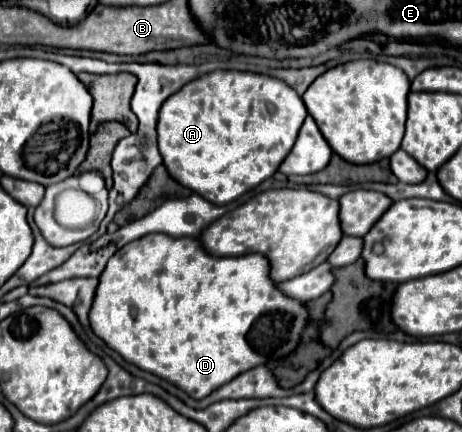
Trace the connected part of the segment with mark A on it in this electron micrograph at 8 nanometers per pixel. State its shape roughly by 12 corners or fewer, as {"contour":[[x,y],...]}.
{"contour":[[216,70],[162,104],[174,180],[224,206],[278,170],[306,114]]}

